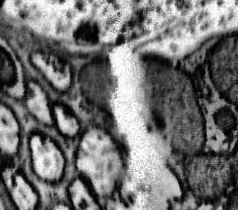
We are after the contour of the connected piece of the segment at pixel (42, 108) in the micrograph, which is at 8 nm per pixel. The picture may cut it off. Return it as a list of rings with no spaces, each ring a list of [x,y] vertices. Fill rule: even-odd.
[[[27,80],[27,94],[25,94],[25,106],[29,112],[43,124],[53,124],[53,114],[51,114],[51,104],[43,88],[35,80]]]

